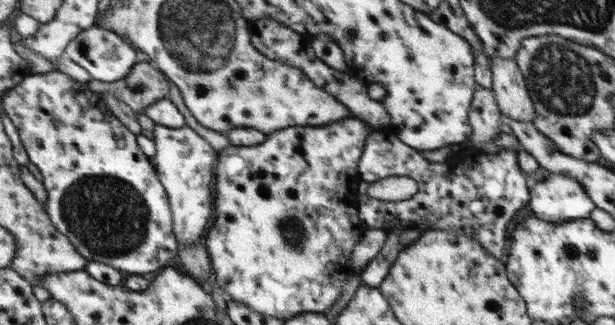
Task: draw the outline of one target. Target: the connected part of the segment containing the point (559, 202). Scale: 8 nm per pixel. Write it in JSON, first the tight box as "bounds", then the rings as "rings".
{"bounds":[530,173,596,223],"rings":[[[550,173],[530,187],[530,210],[542,221],[566,223],[589,218],[596,203],[576,177]]]}

